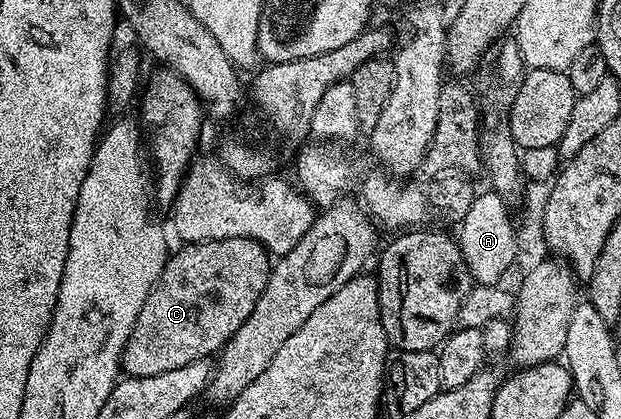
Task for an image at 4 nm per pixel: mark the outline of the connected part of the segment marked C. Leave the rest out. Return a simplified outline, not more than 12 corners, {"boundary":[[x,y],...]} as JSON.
{"boundary":[[248,237],[167,258],[122,351],[131,378],[215,356],[272,274]]}

